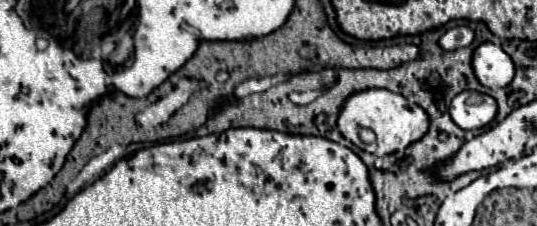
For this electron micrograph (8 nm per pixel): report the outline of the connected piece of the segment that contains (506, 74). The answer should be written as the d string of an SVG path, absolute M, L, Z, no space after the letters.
M482 43L476 47L472 55L472 69L476 79L488 89L506 87L514 77L512 59L502 51L500 45L494 43Z

